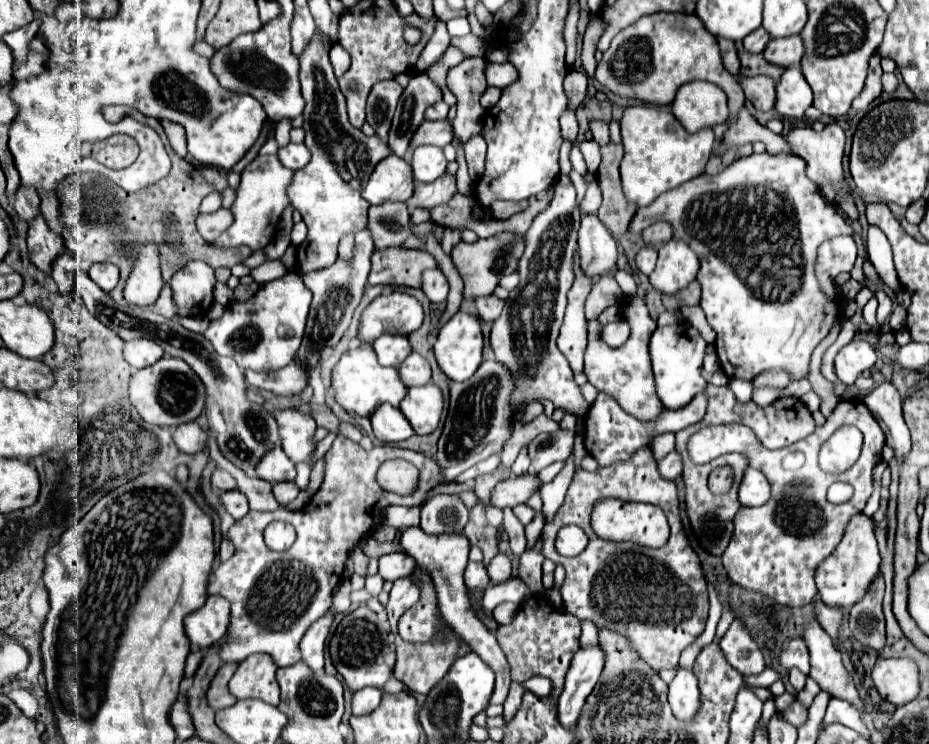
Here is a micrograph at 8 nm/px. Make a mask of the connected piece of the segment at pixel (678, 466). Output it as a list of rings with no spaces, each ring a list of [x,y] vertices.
[[[672,450],[666,458],[662,458],[662,460],[658,462],[658,468],[660,468],[660,474],[662,474],[664,478],[676,480],[676,478],[682,474],[682,456],[680,456],[676,450]]]

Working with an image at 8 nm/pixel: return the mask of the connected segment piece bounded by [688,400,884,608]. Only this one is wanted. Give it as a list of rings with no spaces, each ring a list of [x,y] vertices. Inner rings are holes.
[[[842,400],[826,418],[824,426],[818,426],[810,436],[780,450],[766,450],[760,446],[750,428],[740,424],[728,424],[724,428],[704,428],[696,432],[688,442],[692,462],[706,464],[720,455],[744,452],[750,458],[750,466],[764,472],[772,494],[770,500],[758,508],[742,506],[734,516],[734,534],[728,548],[722,554],[724,568],[732,582],[742,588],[756,590],[774,598],[784,606],[806,606],[818,596],[814,572],[818,564],[828,558],[844,536],[848,520],[862,512],[866,500],[872,494],[872,470],[882,460],[884,432],[872,412],[860,400]],[[856,426],[864,434],[862,452],[856,464],[842,474],[828,474],[818,466],[820,446],[840,428]],[[832,482],[848,482],[854,494],[844,504],[830,504],[826,490]]]

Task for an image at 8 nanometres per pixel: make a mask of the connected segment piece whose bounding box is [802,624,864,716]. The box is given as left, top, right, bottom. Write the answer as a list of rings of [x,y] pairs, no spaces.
[[[808,624],[802,638],[806,640],[810,650],[810,678],[814,678],[820,688],[830,696],[854,704],[860,716],[864,716],[864,706],[854,686],[854,680],[844,668],[840,652],[834,648],[830,636],[820,628],[820,624]]]

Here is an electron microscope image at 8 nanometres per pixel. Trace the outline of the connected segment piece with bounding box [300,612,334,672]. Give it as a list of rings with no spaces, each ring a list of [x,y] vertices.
[[[328,612],[326,616],[322,616],[320,620],[316,620],[308,632],[302,638],[300,650],[302,650],[302,660],[314,670],[320,672],[324,668],[324,642],[326,636],[330,632],[330,626],[334,622],[334,614]]]

